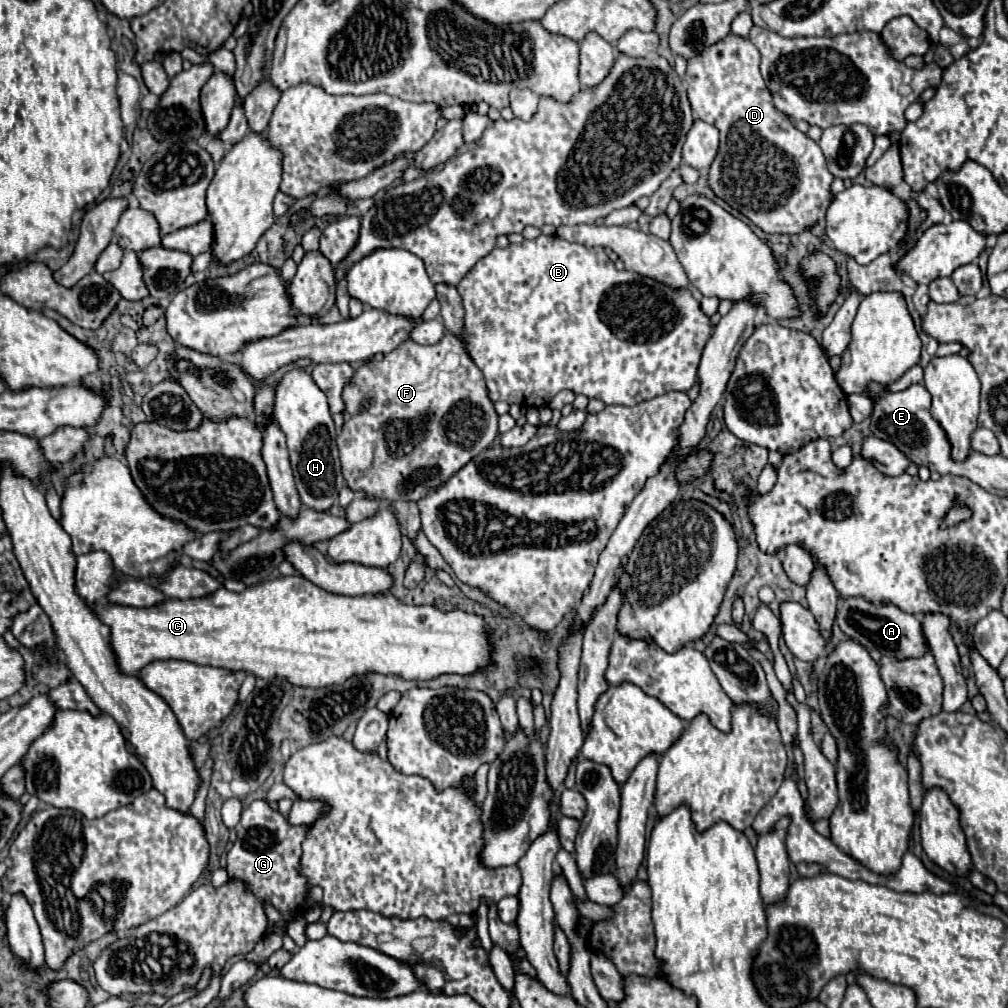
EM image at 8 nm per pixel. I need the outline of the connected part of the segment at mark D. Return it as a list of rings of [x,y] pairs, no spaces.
[[[729,32],[723,40],[687,60],[683,80],[695,116],[707,124],[711,122],[721,132],[721,146],[709,170],[709,186],[713,192],[769,234],[801,234],[809,226],[821,224],[831,202],[829,186],[833,174],[827,170],[819,144],[799,132],[793,122],[775,108],[771,92],[759,72],[759,50],[751,40]]]

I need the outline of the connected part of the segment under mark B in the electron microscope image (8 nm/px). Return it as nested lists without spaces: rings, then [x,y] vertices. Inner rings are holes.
[[[539,236],[535,240],[523,240],[519,244],[509,244],[507,248],[493,248],[485,258],[481,258],[473,270],[469,270],[463,280],[457,284],[457,292],[463,298],[463,328],[461,328],[461,340],[465,344],[467,354],[477,364],[477,368],[483,372],[487,380],[487,390],[497,394],[497,400],[503,400],[507,404],[521,404],[523,408],[541,408],[549,404],[549,400],[563,388],[573,390],[575,394],[585,394],[587,398],[599,398],[605,404],[621,404],[621,406],[635,406],[639,402],[651,400],[655,396],[661,396],[671,390],[687,392],[697,382],[697,366],[701,360],[701,352],[705,348],[705,342],[711,336],[711,320],[701,310],[699,302],[693,298],[689,288],[669,288],[663,282],[657,282],[653,278],[641,276],[637,272],[623,270],[619,272],[615,264],[609,260],[605,250],[599,248],[585,248],[575,242],[567,242],[557,236]]]

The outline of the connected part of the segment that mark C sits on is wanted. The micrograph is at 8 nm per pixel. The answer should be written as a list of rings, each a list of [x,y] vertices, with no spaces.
[[[283,576],[261,582],[245,592],[217,590],[205,598],[165,600],[153,608],[101,606],[93,604],[97,616],[111,626],[111,646],[121,672],[139,674],[143,666],[155,660],[187,660],[227,670],[251,672],[259,678],[283,676],[295,686],[321,688],[345,682],[353,674],[395,674],[407,680],[431,680],[439,674],[471,674],[485,668],[489,658],[489,632],[483,618],[461,610],[441,612],[435,606],[407,606],[391,594],[387,596],[339,596],[325,592],[303,576]]]

